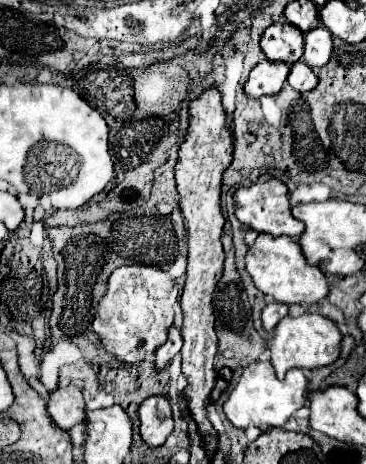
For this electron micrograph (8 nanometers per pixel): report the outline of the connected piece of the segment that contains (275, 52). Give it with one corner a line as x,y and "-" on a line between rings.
273,24
261,36
261,50
271,62
295,64
303,56
303,32
293,24

